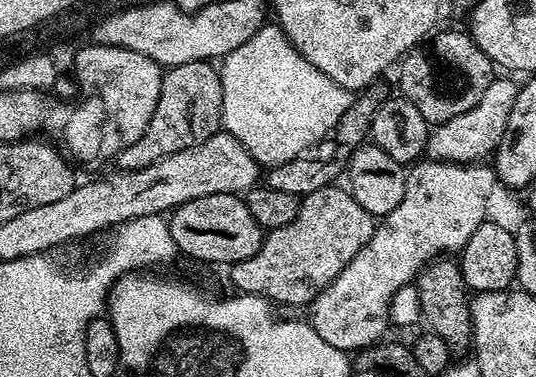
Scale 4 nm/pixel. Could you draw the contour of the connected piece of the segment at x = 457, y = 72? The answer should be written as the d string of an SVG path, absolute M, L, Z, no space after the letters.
M448 29L445 33L433 32L427 40L404 54L399 62L399 69L399 92L410 103L414 103L414 107L418 107L418 111L422 111L422 119L426 119L429 126L432 127L454 119L454 115L462 115L462 111L470 111L470 107L474 107L474 103L478 103L478 99L482 99L486 87L490 87L490 83L494 79L494 66L491 59L477 47L471 33L467 31L459 33L456 29Z

